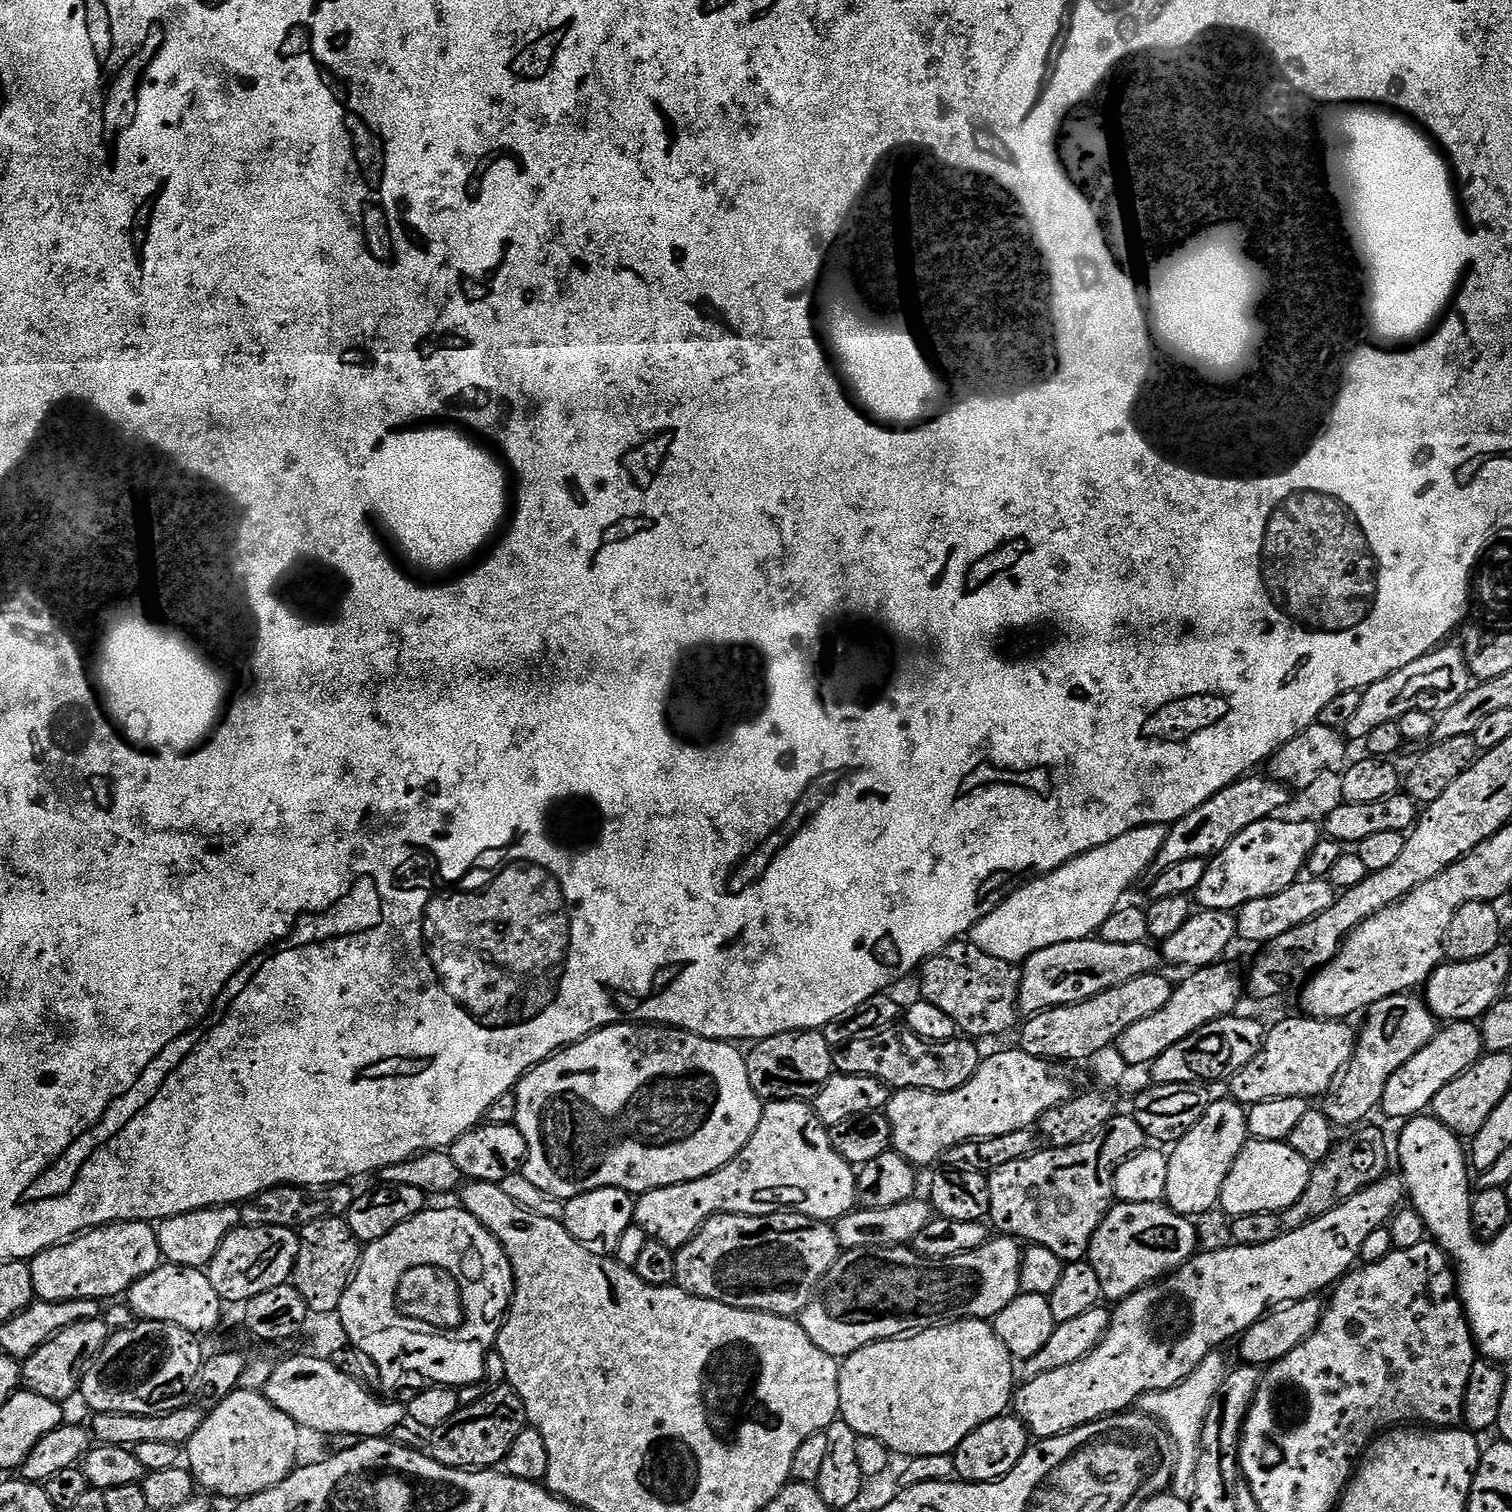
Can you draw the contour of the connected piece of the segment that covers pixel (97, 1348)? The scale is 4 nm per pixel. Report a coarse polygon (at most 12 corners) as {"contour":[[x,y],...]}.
{"contour":[[102,1318],[74,1322],[24,1359],[23,1387],[65,1402],[104,1349]]}

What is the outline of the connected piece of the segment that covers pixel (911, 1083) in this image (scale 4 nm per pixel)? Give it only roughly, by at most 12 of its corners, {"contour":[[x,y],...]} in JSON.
{"contour":[[907,1026],[832,1049],[832,1067],[889,1089],[958,1090],[982,1052]]}

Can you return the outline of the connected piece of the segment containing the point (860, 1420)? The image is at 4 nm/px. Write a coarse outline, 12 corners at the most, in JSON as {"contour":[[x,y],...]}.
{"contour":[[986,1320],[840,1364],[840,1416],[897,1457],[946,1456],[1014,1400]]}

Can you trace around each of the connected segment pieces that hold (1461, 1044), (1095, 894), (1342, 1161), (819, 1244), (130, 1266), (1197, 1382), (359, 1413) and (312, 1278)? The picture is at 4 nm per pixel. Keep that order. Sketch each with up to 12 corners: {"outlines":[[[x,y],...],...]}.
{"outlines":[[[1452,1022],[1386,1082],[1379,1111],[1407,1122],[1483,1052]],[[1147,824],[1029,879],[971,944],[1020,966],[1089,939],[1155,865]],[[1361,1127],[1286,1211],[1231,1221],[1241,1248],[1274,1242],[1389,1175],[1388,1140]],[[797,1212],[711,1216],[675,1287],[799,1317],[841,1254]],[[122,1220],[33,1256],[39,1299],[108,1302],[161,1263]],[[1207,1356],[1178,1386],[1145,1392],[1139,1411],[1159,1420],[1174,1445],[1170,1491],[1196,1484],[1206,1410],[1226,1375]],[[292,1356],[264,1397],[325,1437],[384,1438],[406,1420],[329,1360]],[[347,1219],[299,1229],[290,1282],[309,1313],[335,1312],[360,1264]]]}

